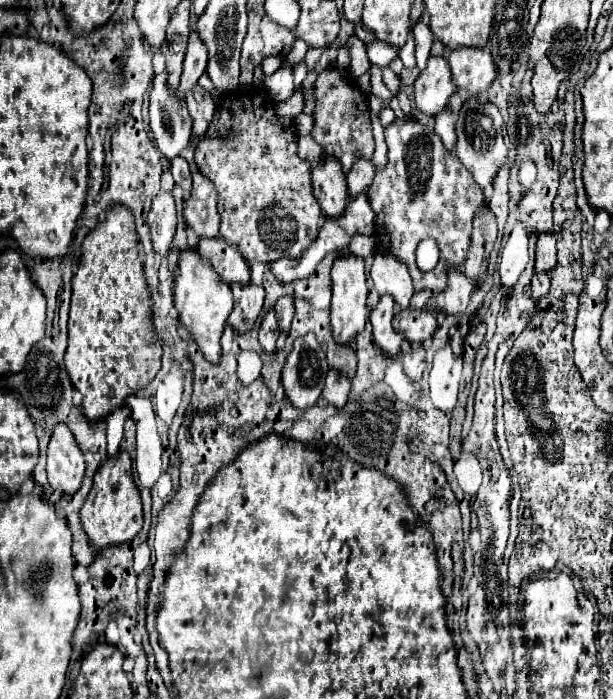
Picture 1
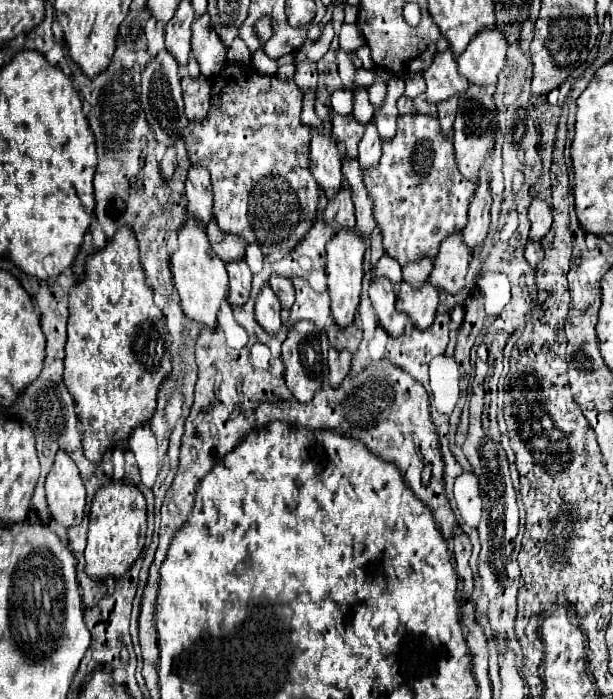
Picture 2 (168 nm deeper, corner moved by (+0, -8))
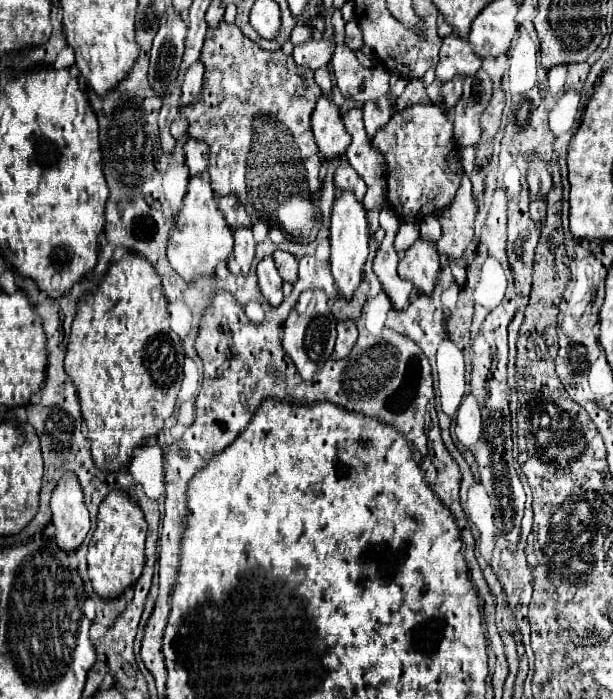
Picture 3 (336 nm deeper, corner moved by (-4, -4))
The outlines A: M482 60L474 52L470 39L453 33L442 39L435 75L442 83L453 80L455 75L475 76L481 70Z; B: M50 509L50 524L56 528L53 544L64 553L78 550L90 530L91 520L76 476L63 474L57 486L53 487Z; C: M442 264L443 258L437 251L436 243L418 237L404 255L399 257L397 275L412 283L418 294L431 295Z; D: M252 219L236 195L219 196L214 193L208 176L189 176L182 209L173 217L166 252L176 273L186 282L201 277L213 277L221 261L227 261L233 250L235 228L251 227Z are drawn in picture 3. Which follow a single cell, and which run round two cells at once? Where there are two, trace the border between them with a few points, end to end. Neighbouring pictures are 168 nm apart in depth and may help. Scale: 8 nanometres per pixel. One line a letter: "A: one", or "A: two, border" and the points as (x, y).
A: one
B: one
C: one
D: two, border (217, 197), (217, 205), (223, 213), (224, 222), (232, 231)

